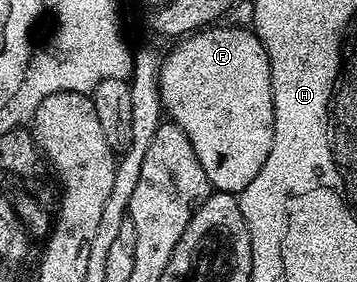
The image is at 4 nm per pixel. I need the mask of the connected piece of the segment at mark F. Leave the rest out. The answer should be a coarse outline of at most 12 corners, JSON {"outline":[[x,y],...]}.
{"outline":[[254,30],[180,38],[159,102],[215,191],[273,149],[271,58]]}

